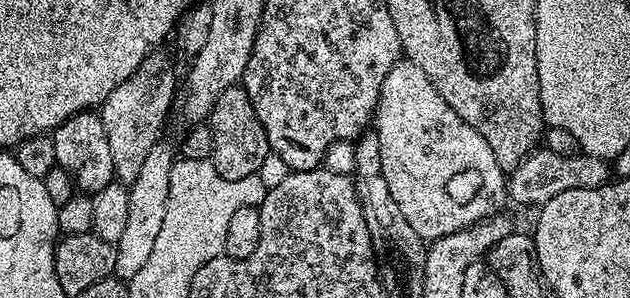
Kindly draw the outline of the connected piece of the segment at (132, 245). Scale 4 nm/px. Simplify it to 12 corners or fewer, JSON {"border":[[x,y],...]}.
{"border":[[159,140],[129,185],[113,275],[144,268],[164,222],[171,146]]}

